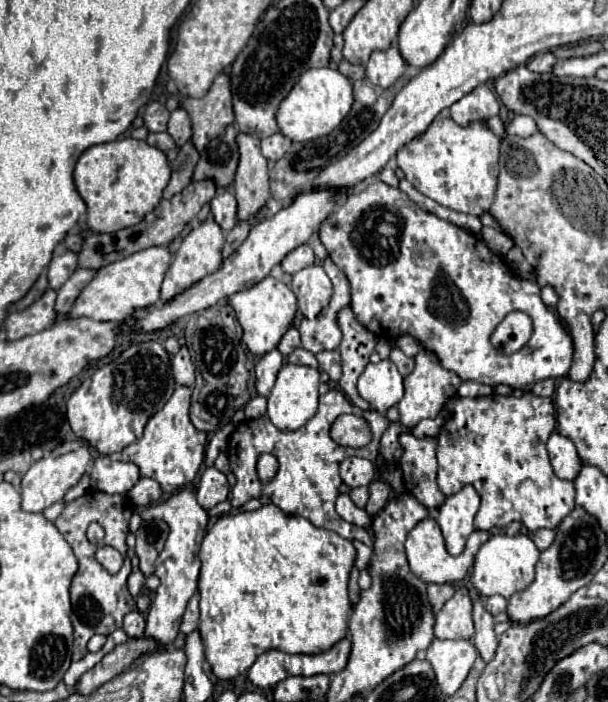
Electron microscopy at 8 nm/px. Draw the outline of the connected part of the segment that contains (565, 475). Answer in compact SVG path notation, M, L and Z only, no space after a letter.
M554 431L552 437L548 439L548 453L550 453L550 461L552 461L552 467L558 479L574 481L578 477L582 469L582 461L570 439Z

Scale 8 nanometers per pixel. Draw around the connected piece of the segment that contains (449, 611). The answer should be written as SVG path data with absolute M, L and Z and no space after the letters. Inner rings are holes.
M458 587L454 597L436 613L434 635L438 639L470 639L474 635L472 597L466 587Z

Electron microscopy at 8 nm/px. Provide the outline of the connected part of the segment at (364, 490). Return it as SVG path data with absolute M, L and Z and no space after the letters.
M356 487L356 489L352 489L352 491L350 491L350 497L352 497L352 501L354 501L354 503L356 503L360 509L364 509L364 507L366 507L368 495L370 495L368 487Z

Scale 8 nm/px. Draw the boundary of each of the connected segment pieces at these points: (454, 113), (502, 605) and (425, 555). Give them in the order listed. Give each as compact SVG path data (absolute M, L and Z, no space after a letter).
M478 85L474 91L464 95L460 101L456 101L450 107L450 117L458 125L466 127L476 121L486 121L498 115L498 111L500 111L500 103L498 97L492 93L492 89L486 85Z
M500 595L488 597L488 599L486 599L486 611L492 613L492 615L498 615L498 613L506 611L506 599L500 597Z
M424 519L408 533L408 539L406 539L406 555L408 555L410 569L416 577L420 577L426 583L450 583L450 585L454 585L466 577L470 565L474 563L476 551L480 549L482 543L486 543L490 539L490 535L492 533L488 533L488 531L474 531L466 543L466 551L458 557L452 557L444 547L444 537L442 537L438 523L434 519Z

